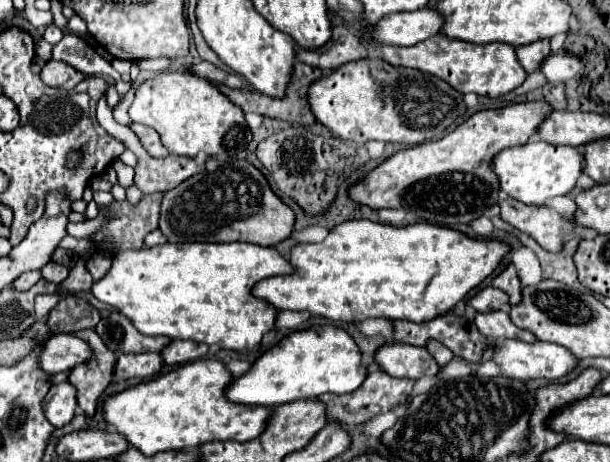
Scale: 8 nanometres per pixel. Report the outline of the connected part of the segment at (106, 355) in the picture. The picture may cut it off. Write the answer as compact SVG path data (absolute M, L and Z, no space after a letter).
M93 330L77 332L77 336L91 344L95 358L75 366L69 372L69 382L77 388L79 406L87 412L87 416L95 416L101 394L113 382L113 364L117 362L117 354L113 354L113 350L109 350Z

